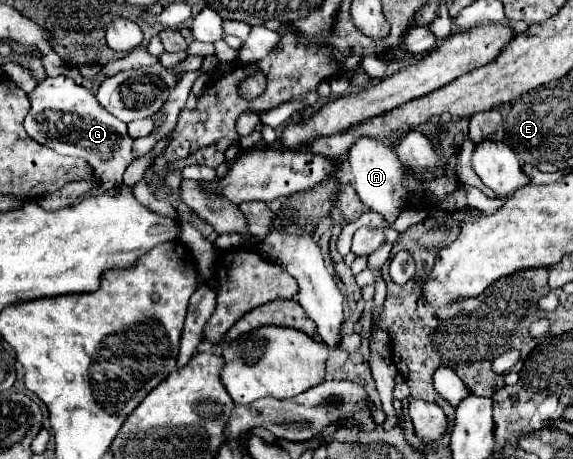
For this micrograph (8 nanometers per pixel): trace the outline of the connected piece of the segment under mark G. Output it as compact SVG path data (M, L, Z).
M65 75L47 77L29 93L31 109L25 117L25 131L37 143L57 151L59 155L71 155L85 159L97 177L101 189L111 191L123 185L125 169L139 157L133 151L133 139L127 133L127 125L101 107L95 93L83 85L77 85Z

